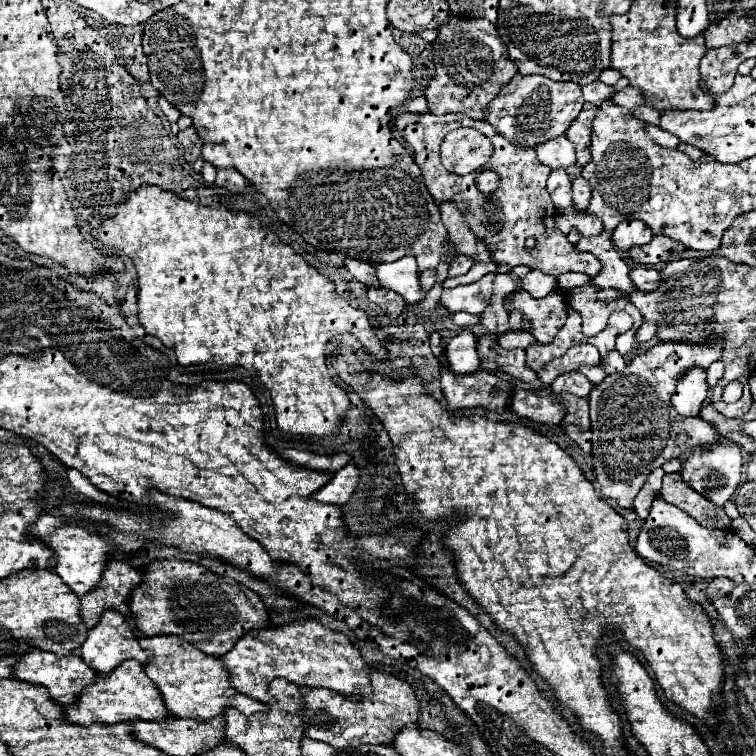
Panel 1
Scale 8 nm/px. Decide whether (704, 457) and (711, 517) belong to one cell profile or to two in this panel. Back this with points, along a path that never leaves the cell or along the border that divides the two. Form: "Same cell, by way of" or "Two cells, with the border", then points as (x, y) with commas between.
Two cells, with the border (680, 473), (683, 480), (695, 492), (705, 496), (707, 500), (711, 500), (718, 507), (723, 507)

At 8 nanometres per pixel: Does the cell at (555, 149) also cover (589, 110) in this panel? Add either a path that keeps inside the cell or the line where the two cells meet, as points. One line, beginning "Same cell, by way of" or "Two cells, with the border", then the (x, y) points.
Two cells, with the border (565, 135), (574, 144), (577, 155), (576, 165)

